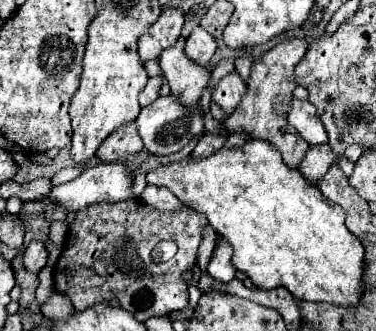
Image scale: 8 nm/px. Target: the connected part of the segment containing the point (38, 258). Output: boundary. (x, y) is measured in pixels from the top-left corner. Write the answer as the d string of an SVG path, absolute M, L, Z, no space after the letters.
M34 241L28 245L28 249L24 253L24 267L30 273L40 273L40 269L46 265L46 259L48 259L48 251L46 251L44 243Z

